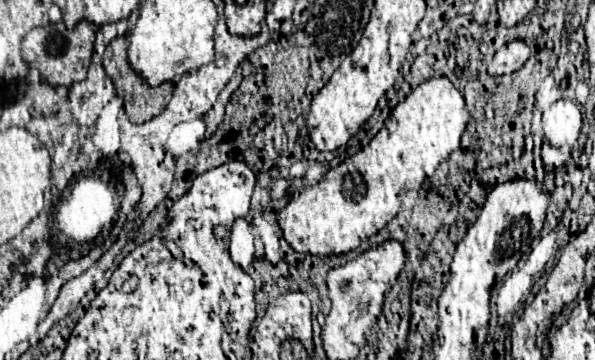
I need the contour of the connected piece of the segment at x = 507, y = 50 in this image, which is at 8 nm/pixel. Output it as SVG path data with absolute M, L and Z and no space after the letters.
M514 40L504 44L502 48L496 50L492 60L488 62L488 74L490 76L502 76L516 72L518 68L524 66L524 62L530 58L530 48L524 40Z

